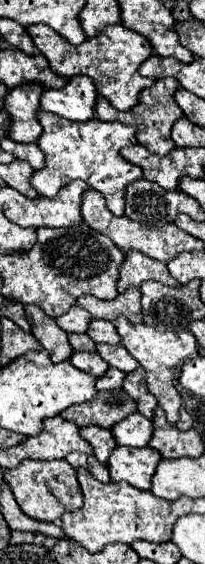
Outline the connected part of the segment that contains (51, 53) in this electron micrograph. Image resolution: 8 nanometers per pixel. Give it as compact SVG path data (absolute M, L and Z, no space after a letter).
M46 24L28 26L26 32L30 34L34 46L48 58L50 68L56 74L60 74L64 78L72 78L76 74L84 74L84 76L92 78L94 84L96 84L98 94L104 96L118 110L134 108L138 104L138 94L154 82L152 78L144 78L144 76L138 74L138 66L146 58L152 56L150 42L146 42L138 32L132 32L132 30L124 28L122 24L108 26L98 36L88 38L82 44L78 44L78 46L68 44L62 36L58 36Z

